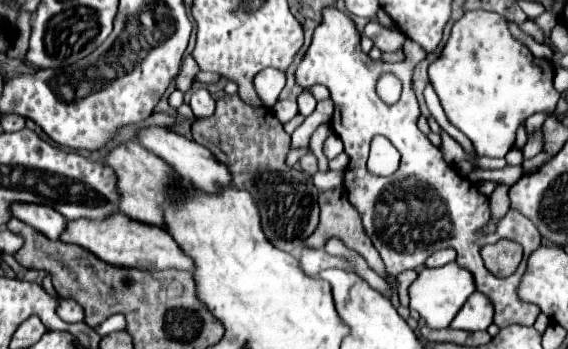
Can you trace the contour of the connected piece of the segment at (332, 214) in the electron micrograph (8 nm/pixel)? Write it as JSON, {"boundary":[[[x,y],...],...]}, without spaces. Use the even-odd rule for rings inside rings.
{"boundary":[[[337,186],[337,188],[331,188],[331,190],[321,192],[321,194],[319,194],[319,206],[321,206],[321,222],[319,222],[317,230],[307,238],[305,244],[307,244],[309,248],[317,248],[317,246],[325,246],[327,238],[339,238],[339,240],[343,240],[343,244],[345,244],[347,248],[351,248],[351,250],[355,250],[357,254],[361,254],[361,256],[367,260],[369,268],[373,268],[379,276],[383,276],[385,266],[383,266],[383,262],[381,262],[381,256],[377,254],[375,246],[371,244],[369,236],[365,234],[365,228],[363,228],[363,222],[361,222],[361,218],[359,218],[359,212],[353,208],[353,204],[351,204],[349,198],[347,198],[347,190],[345,190],[343,186]]]}

